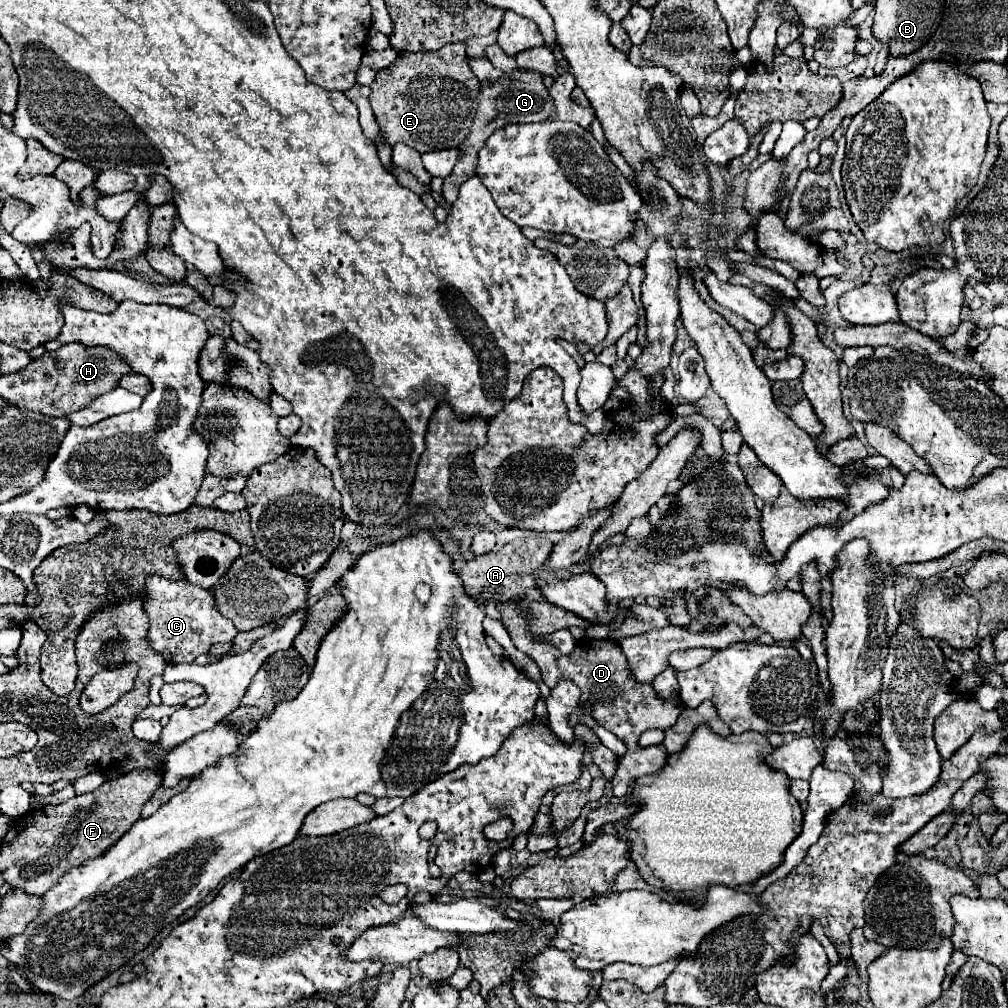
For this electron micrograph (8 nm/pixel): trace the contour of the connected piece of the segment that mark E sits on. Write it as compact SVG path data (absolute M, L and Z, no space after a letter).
M462 43L426 53L398 53L388 67L376 73L370 87L370 105L380 125L376 143L388 141L392 147L406 143L420 153L458 147L468 135L480 95L480 81L468 67Z

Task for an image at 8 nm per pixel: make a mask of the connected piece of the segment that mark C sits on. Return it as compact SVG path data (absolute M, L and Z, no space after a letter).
M146 575L146 601L144 611L148 615L148 645L164 657L166 663L194 663L202 653L208 653L212 645L226 643L236 637L232 621L220 615L212 593L182 581L172 581L162 575Z

